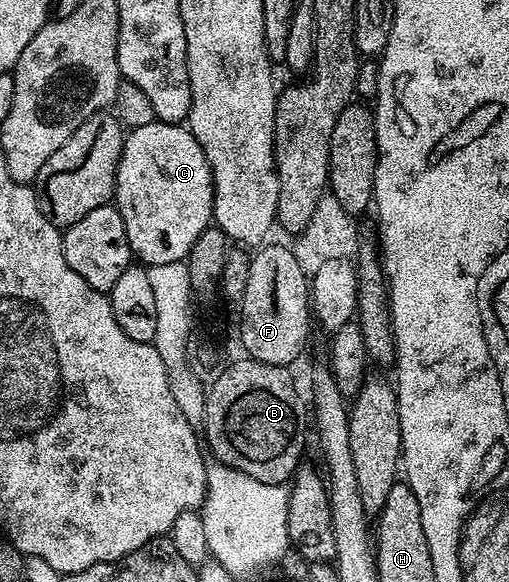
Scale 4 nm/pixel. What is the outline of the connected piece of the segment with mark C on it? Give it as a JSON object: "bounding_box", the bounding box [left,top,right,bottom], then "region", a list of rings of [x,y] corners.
{"bounding_box":[115,122,213,265],"region":[[[154,122],[132,129],[126,135],[117,167],[115,206],[123,218],[127,242],[142,265],[175,262],[188,257],[191,246],[195,246],[195,238],[210,227],[213,218],[213,175],[203,154],[203,146],[195,142],[188,127]]]}

